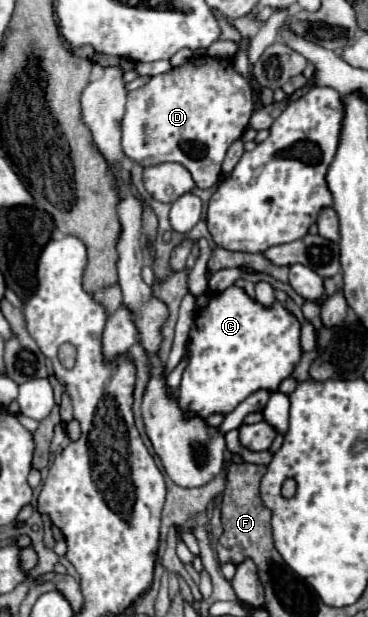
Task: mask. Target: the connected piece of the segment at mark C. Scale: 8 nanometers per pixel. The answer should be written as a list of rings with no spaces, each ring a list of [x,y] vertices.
[[[232,285],[222,293],[214,293],[206,309],[196,309],[186,349],[190,363],[178,391],[180,407],[200,417],[230,413],[254,391],[276,391],[280,381],[290,377],[302,355],[300,323],[284,305],[274,303],[272,309],[266,309]]]

